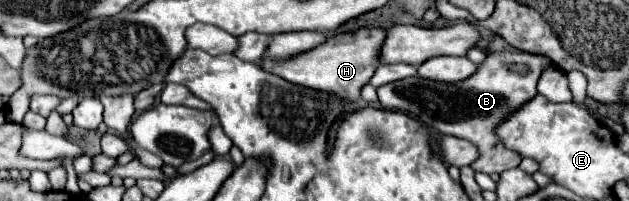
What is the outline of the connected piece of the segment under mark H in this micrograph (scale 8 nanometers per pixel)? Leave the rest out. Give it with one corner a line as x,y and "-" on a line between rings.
360,28
356,32
334,34
326,40
326,44
322,44
322,48
314,48
314,52
304,52
302,56
294,56
294,60
286,60
282,64
274,64
274,60
264,60
262,68
296,86
328,92
346,102
356,102
360,98
360,88
370,82
378,68
384,38
386,28

